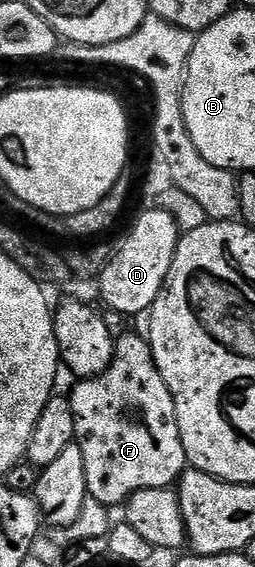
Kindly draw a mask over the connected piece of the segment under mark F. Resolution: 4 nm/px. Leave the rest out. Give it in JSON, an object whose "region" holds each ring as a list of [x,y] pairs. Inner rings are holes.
{"region":[[[144,335],[116,337],[113,361],[103,374],[92,380],[81,380],[69,396],[71,408],[77,418],[76,443],[81,445],[86,466],[88,495],[94,496],[106,506],[124,505],[139,490],[173,488],[186,471],[187,461],[179,434],[179,422],[175,414],[175,402],[167,382],[155,366],[151,346]]]}

